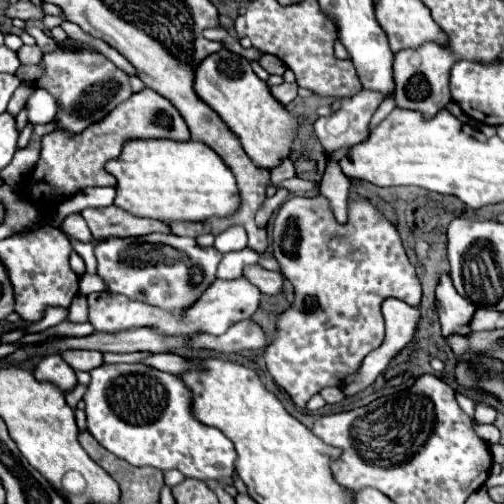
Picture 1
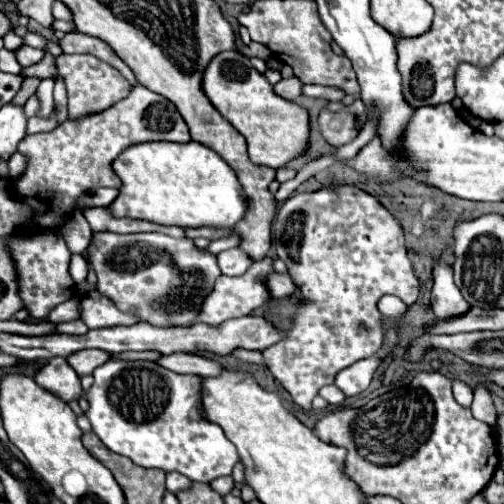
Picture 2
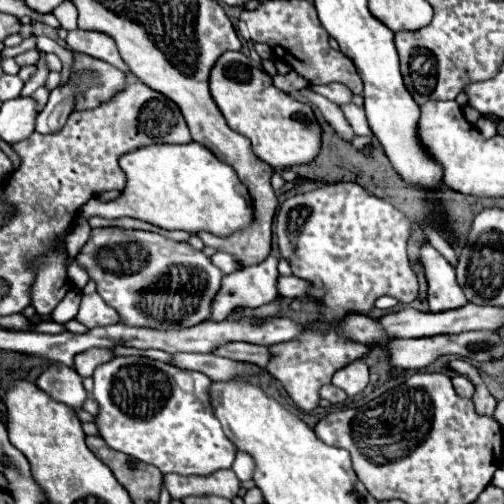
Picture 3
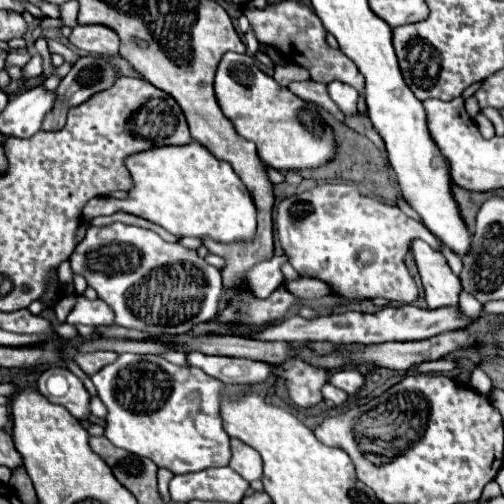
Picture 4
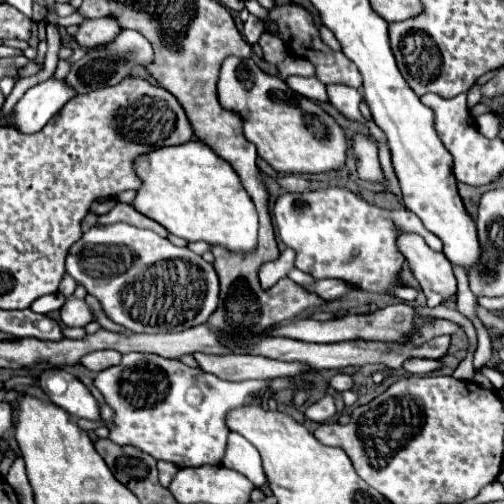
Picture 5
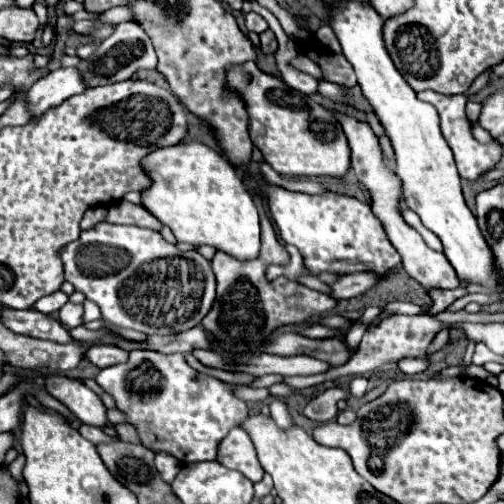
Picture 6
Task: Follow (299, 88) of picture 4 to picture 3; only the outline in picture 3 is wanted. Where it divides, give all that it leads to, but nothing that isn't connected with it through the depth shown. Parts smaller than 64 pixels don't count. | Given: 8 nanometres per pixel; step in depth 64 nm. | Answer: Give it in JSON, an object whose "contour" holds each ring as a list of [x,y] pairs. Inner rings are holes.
{"contour":[[[310,86],[302,88],[300,92],[296,92],[296,96],[302,96],[302,98],[306,98],[310,104],[318,106],[320,112],[322,112],[322,116],[326,118],[326,122],[330,122],[330,124],[336,128],[336,132],[340,132],[340,136],[344,136],[346,140],[350,140],[350,138],[354,136],[354,132],[352,132],[350,124],[346,122],[346,118],[344,118],[344,114],[342,114],[342,110],[340,110],[338,104],[334,104],[334,102],[330,102],[328,98],[316,94]]]}

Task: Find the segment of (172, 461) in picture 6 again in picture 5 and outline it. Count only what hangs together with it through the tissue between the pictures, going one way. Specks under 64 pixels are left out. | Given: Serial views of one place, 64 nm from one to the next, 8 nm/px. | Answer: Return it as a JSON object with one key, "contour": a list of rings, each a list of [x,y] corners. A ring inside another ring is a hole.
{"contour":[[[158,462],[158,472],[160,472],[160,484],[162,486],[168,486],[170,482],[172,482],[172,478],[176,476],[176,472],[178,472],[178,468],[176,468],[176,464],[168,464],[168,462]]]}

